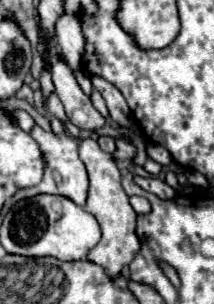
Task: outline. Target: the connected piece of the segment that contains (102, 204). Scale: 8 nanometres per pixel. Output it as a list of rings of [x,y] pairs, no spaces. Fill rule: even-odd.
[[[86,139],[80,143],[80,159],[90,177],[90,191],[84,209],[96,217],[102,229],[102,239],[88,251],[88,261],[100,265],[110,279],[116,279],[140,251],[140,241],[136,235],[136,211],[132,209],[128,195],[120,185],[120,171],[110,153],[102,151],[94,139]]]

